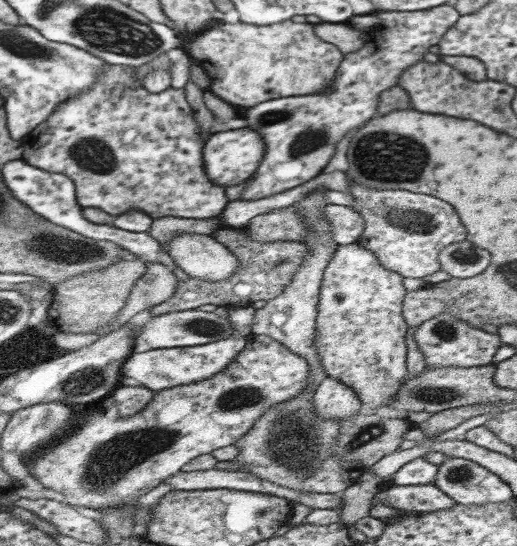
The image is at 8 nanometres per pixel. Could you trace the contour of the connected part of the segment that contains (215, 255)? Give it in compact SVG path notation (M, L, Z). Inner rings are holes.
M175 235L167 242L169 258L188 276L221 281L237 270L237 258L207 235Z

